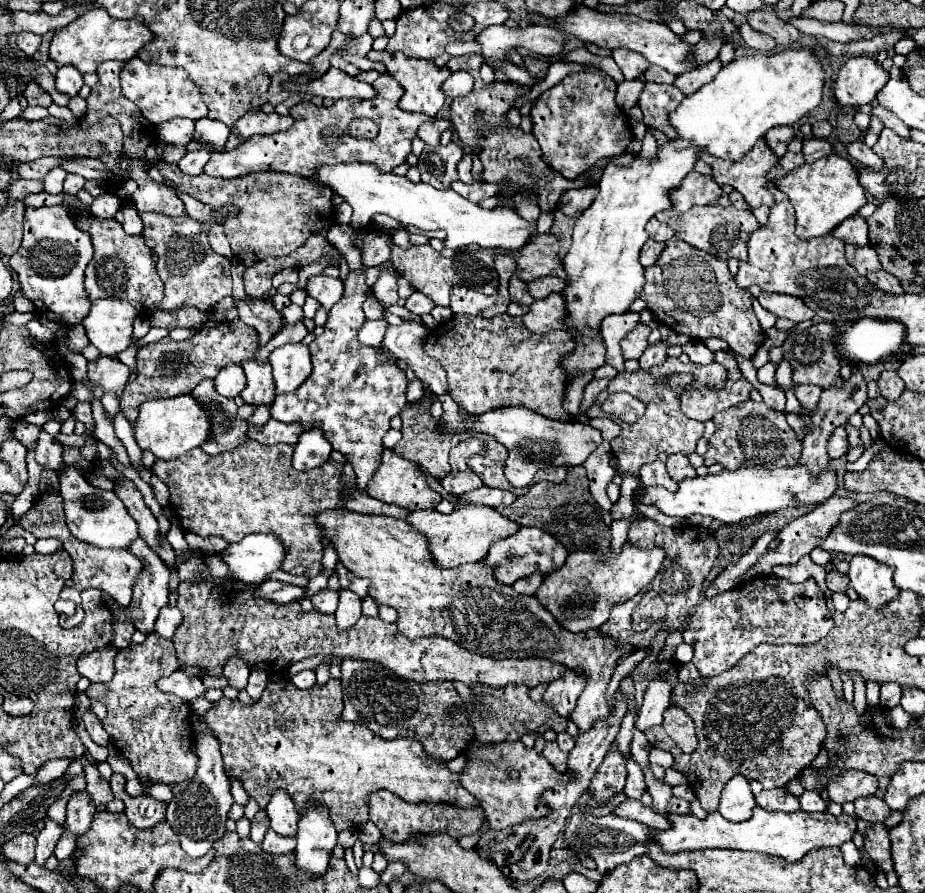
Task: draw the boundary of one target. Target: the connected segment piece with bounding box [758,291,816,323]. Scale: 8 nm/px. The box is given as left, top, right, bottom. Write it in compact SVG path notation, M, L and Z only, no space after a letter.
M762 291L758 301L764 309L774 313L776 317L786 317L786 319L792 319L794 323L816 319L816 313L804 301L800 301L792 295L780 295L780 293L768 295L768 293Z

